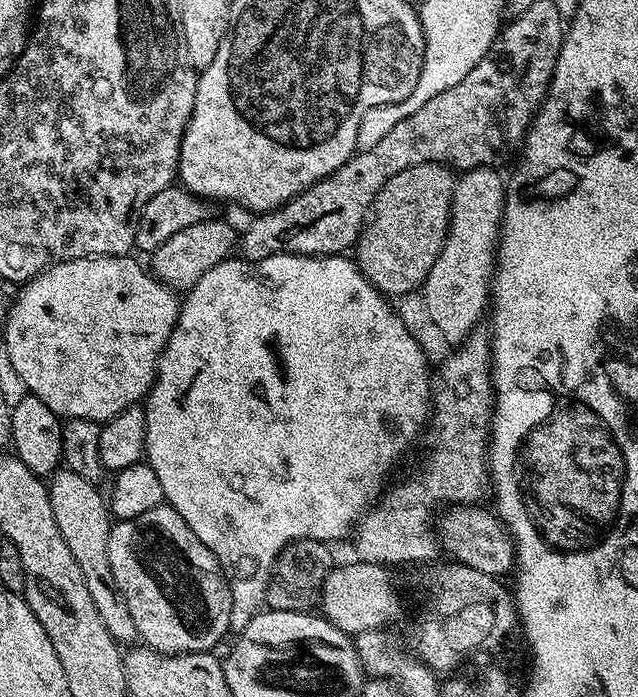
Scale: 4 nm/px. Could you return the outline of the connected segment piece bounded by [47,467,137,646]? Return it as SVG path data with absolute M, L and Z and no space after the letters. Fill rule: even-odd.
M66 467L53 472L47 485L58 530L62 530L62 538L66 538L70 554L74 554L74 562L78 562L78 570L82 570L82 578L86 578L86 590L90 590L90 599L94 601L102 622L106 622L106 630L110 630L117 644L131 645L137 639L134 618L130 618L130 606L126 606L126 598L122 598L118 582L114 582L114 570L110 570L108 543L114 517L105 493L103 496L93 481L82 478L82 474L74 474L74 470Z

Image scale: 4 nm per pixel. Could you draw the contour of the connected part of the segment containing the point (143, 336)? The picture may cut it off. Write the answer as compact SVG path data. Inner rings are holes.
M132 254L127 256L83 256L66 262L49 264L33 280L27 281L17 291L21 292L17 294L16 300L14 296L14 299L9 303L8 317L2 326L4 352L8 355L8 360L12 363L17 378L28 387L25 389L31 395L37 396L42 402L46 402L46 406L50 406L50 410L55 416L64 420L73 420L74 418L86 418L97 422L112 420L118 413L139 405L147 397L149 390L152 389L152 381L156 378L156 363L160 361L160 355L170 338L172 327L176 325L176 320L180 317L182 300L177 293L165 286L157 276L153 276L145 265L143 268L134 257L135 255Z

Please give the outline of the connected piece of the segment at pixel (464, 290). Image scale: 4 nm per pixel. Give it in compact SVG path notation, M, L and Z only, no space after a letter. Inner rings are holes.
M485 166L483 168L470 168L467 169L457 179L456 188L452 191L452 217L448 223L448 233L446 234L446 242L442 246L442 250L438 254L438 258L434 258L434 266L430 266L430 274L426 278L422 289L422 295L424 295L424 308L428 311L428 316L432 319L432 324L445 336L448 340L454 340L454 342L461 342L467 338L481 323L480 315L485 315L486 309L490 304L490 281L494 271L494 265L496 263L496 246L500 243L500 221L504 219L504 189L506 187L505 177L499 176L497 169L492 166Z

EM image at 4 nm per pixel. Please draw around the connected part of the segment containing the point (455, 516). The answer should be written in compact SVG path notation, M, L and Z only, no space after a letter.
M458 504L447 509L444 517L441 515L438 520L438 539L445 553L449 552L451 559L457 564L465 564L474 570L482 570L482 574L490 574L497 578L504 578L504 575L513 571L516 563L516 546L507 524L496 515L495 511L484 509L484 506L473 504Z

